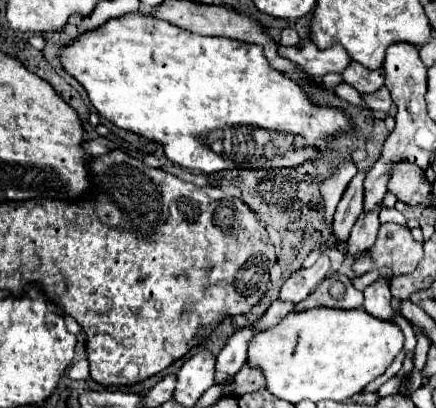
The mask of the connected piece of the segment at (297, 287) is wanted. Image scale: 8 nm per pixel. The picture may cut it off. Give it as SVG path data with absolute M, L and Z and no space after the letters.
M322 255L310 269L300 269L286 279L286 283L280 289L280 299L292 301L294 305L300 303L320 285L320 281L328 275L328 271L330 271L330 259L328 255Z

